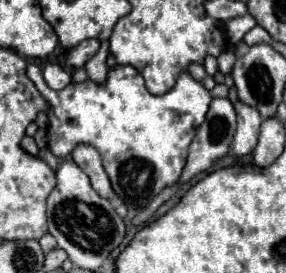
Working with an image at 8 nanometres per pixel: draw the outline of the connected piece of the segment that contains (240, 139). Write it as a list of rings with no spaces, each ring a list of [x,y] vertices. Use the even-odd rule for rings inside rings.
[[[236,103],[236,113],[238,113],[238,129],[234,133],[234,139],[230,143],[230,155],[234,157],[244,157],[254,151],[260,135],[260,123],[262,117],[258,111],[252,111],[252,107],[244,103]]]

